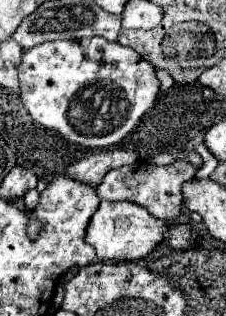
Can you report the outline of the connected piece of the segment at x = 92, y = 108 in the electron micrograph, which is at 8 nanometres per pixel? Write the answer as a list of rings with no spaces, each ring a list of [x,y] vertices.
[[[103,37],[41,43],[23,53],[19,63],[19,79],[21,101],[31,117],[47,129],[53,129],[65,139],[87,149],[105,149],[117,145],[137,125],[141,115],[153,107],[159,91],[159,81],[155,79],[153,65],[149,65],[133,49],[123,47],[117,41],[105,41]]]

